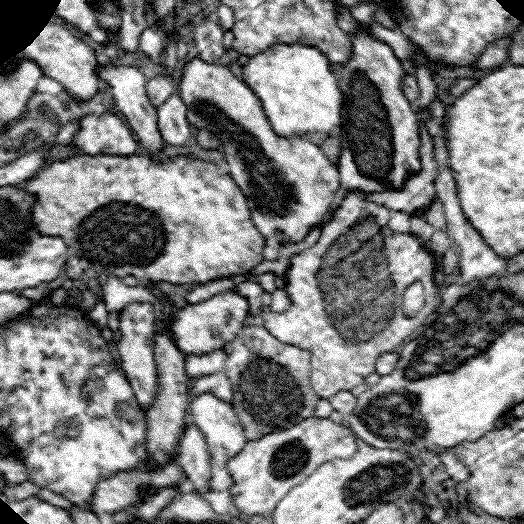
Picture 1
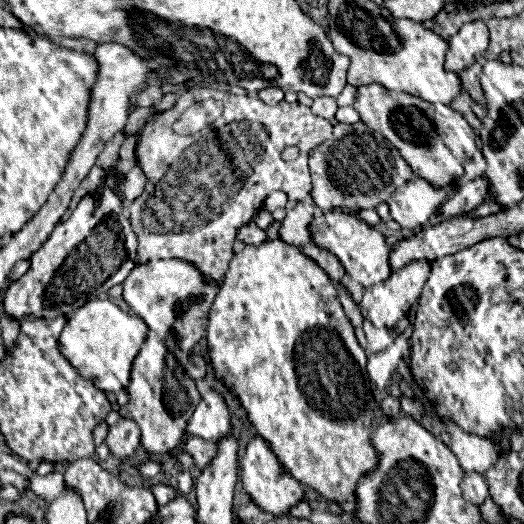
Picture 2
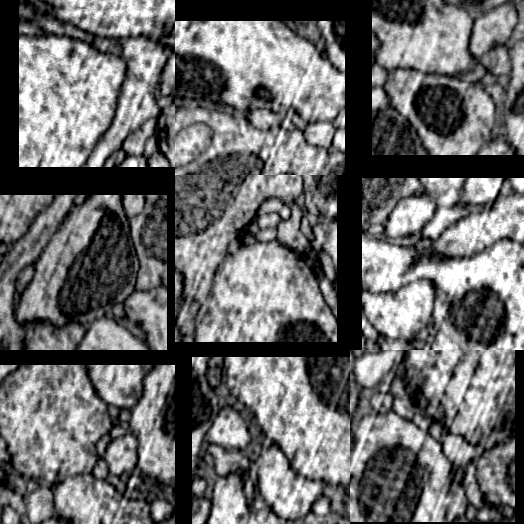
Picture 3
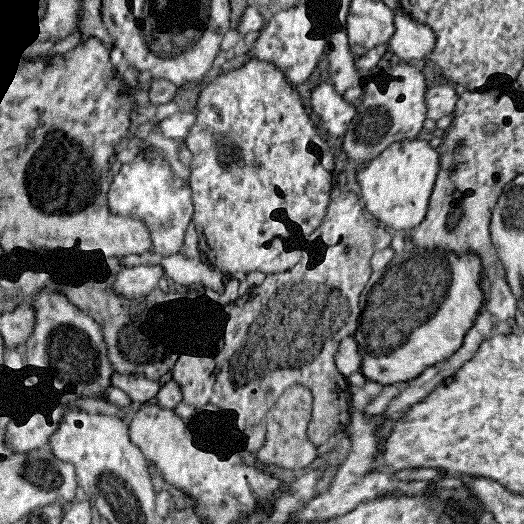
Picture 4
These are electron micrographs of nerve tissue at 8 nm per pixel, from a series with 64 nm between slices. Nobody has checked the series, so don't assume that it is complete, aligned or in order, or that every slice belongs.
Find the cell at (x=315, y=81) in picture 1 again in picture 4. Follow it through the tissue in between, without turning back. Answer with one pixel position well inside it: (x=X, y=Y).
(x=399, y=175)

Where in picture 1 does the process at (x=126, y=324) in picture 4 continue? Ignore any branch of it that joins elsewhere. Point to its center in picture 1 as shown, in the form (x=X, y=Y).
(x=267, y=399)

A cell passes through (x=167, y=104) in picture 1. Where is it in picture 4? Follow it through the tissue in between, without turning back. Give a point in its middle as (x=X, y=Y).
(x=337, y=115)

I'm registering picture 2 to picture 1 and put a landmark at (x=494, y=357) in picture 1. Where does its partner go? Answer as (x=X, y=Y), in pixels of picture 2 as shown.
(x=208, y=16)

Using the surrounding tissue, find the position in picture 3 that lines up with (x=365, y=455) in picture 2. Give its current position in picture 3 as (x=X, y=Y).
(x=350, y=442)

